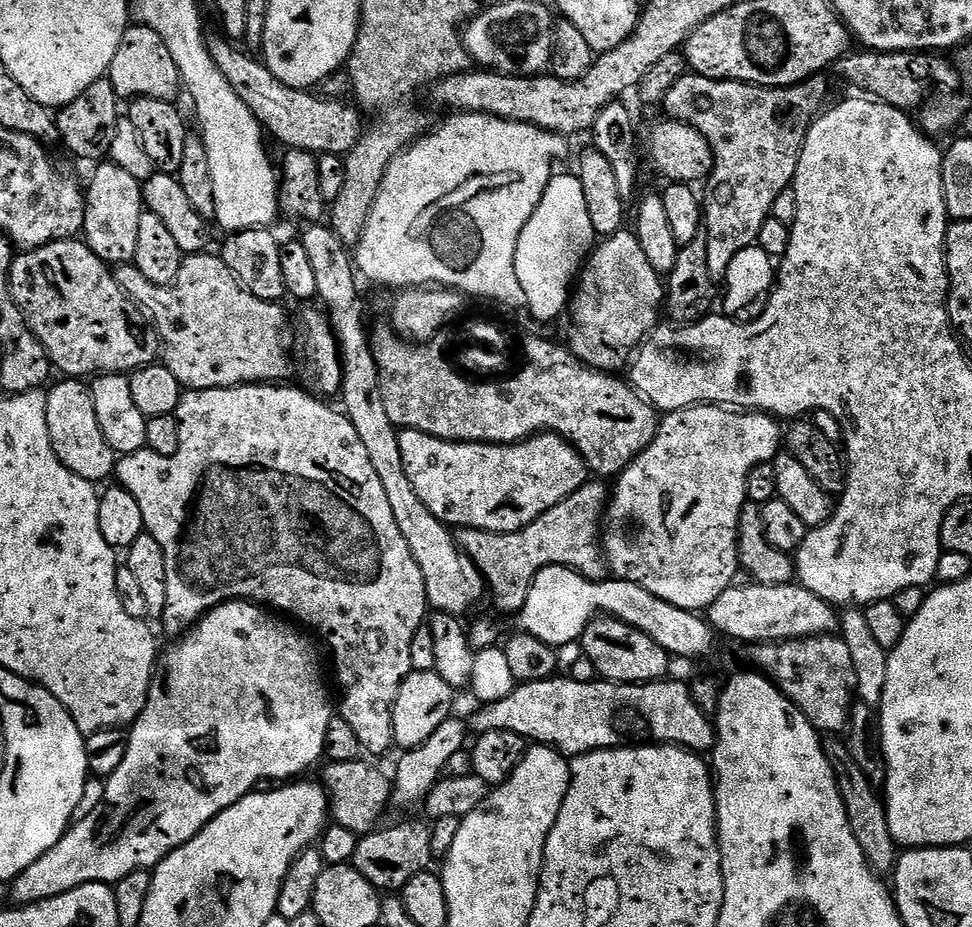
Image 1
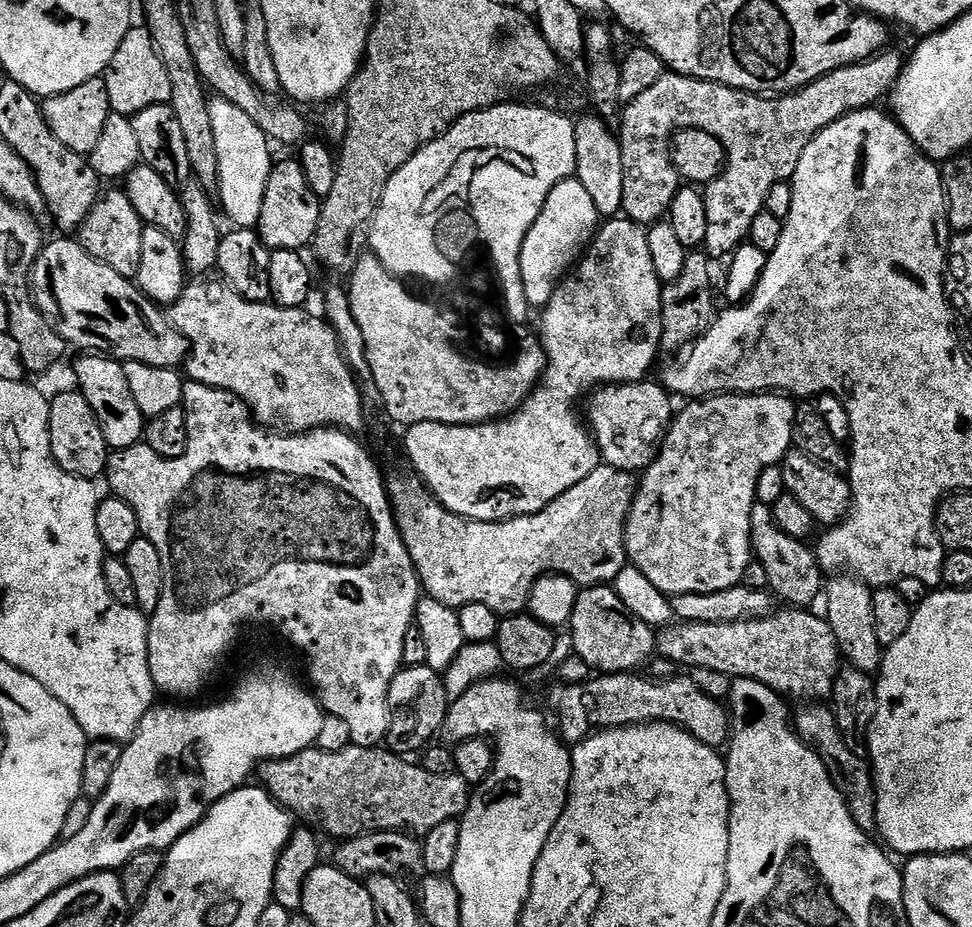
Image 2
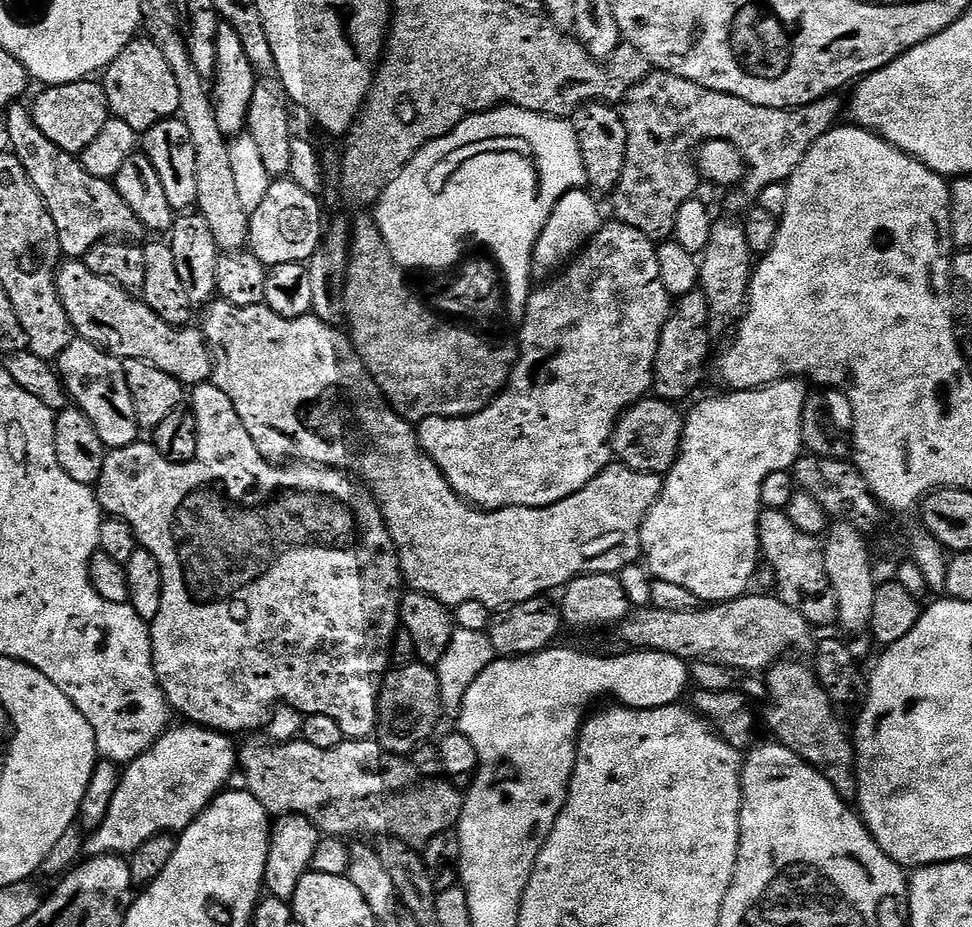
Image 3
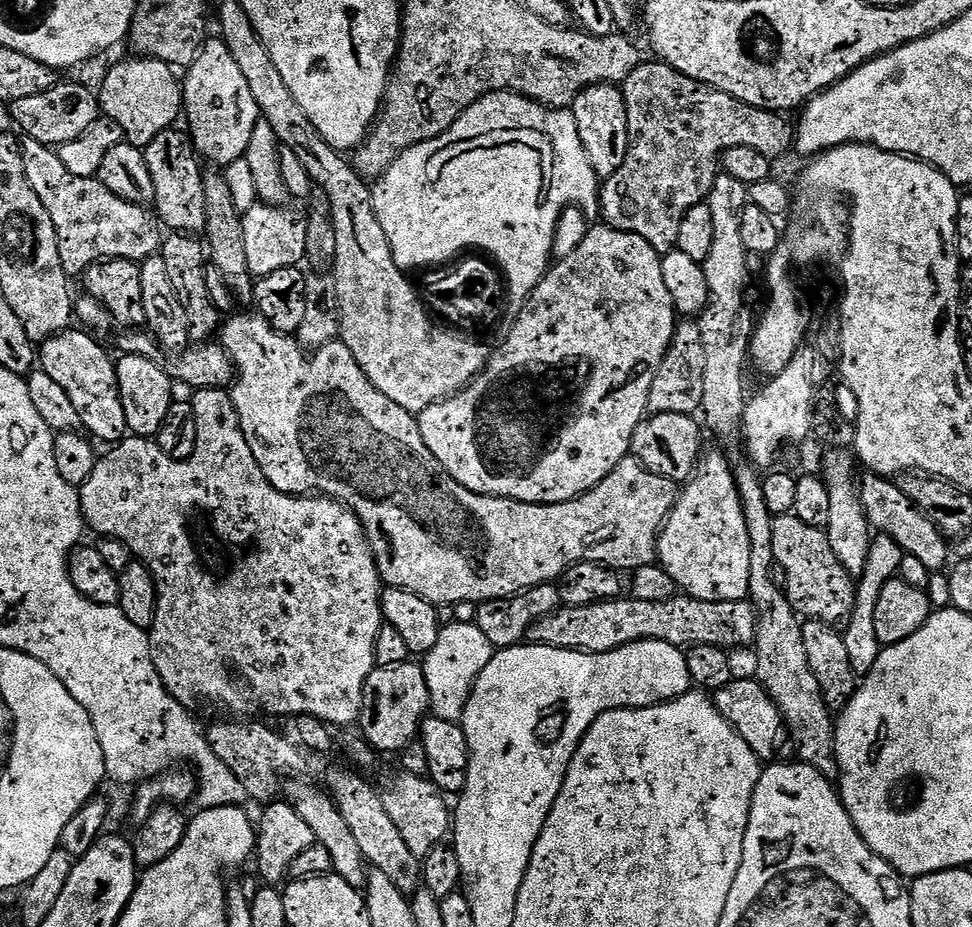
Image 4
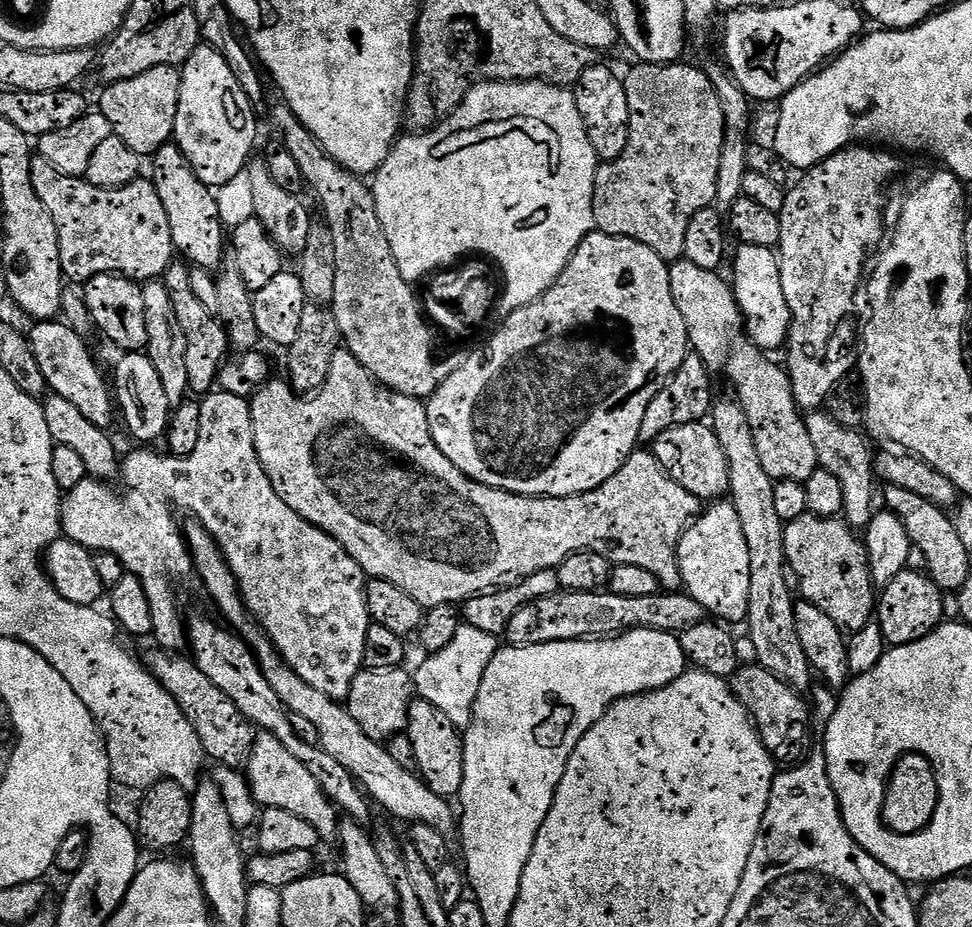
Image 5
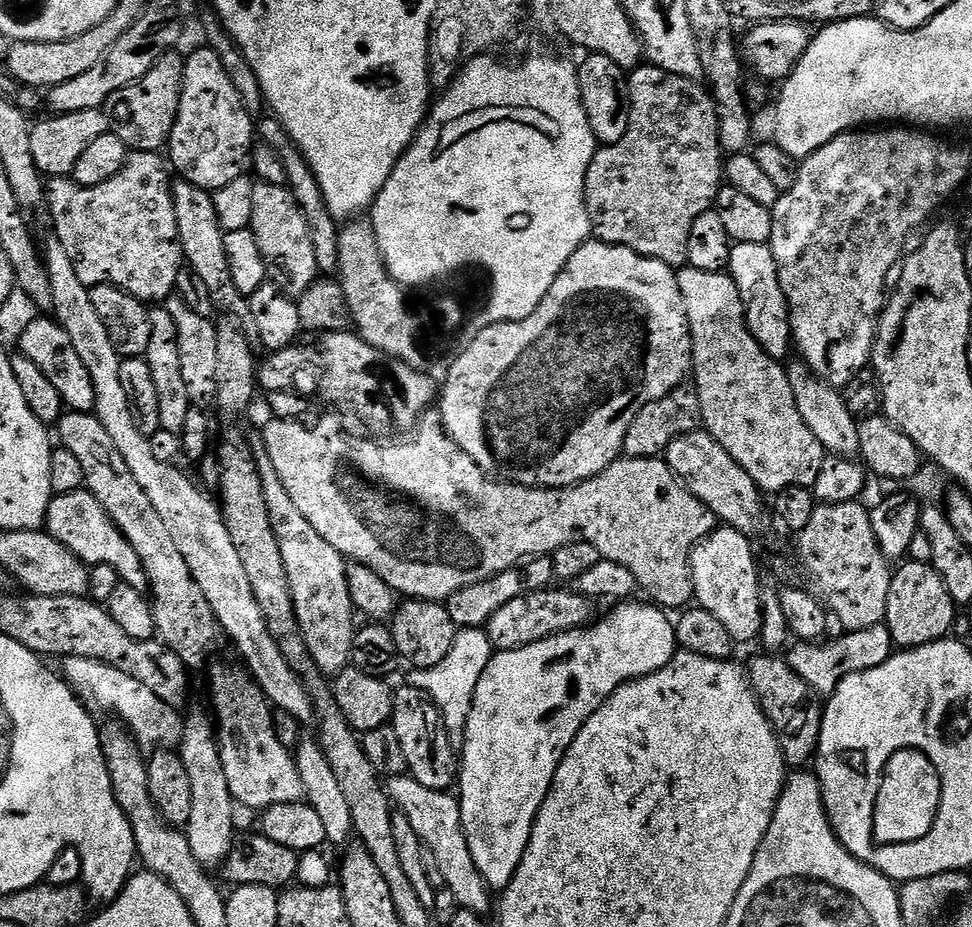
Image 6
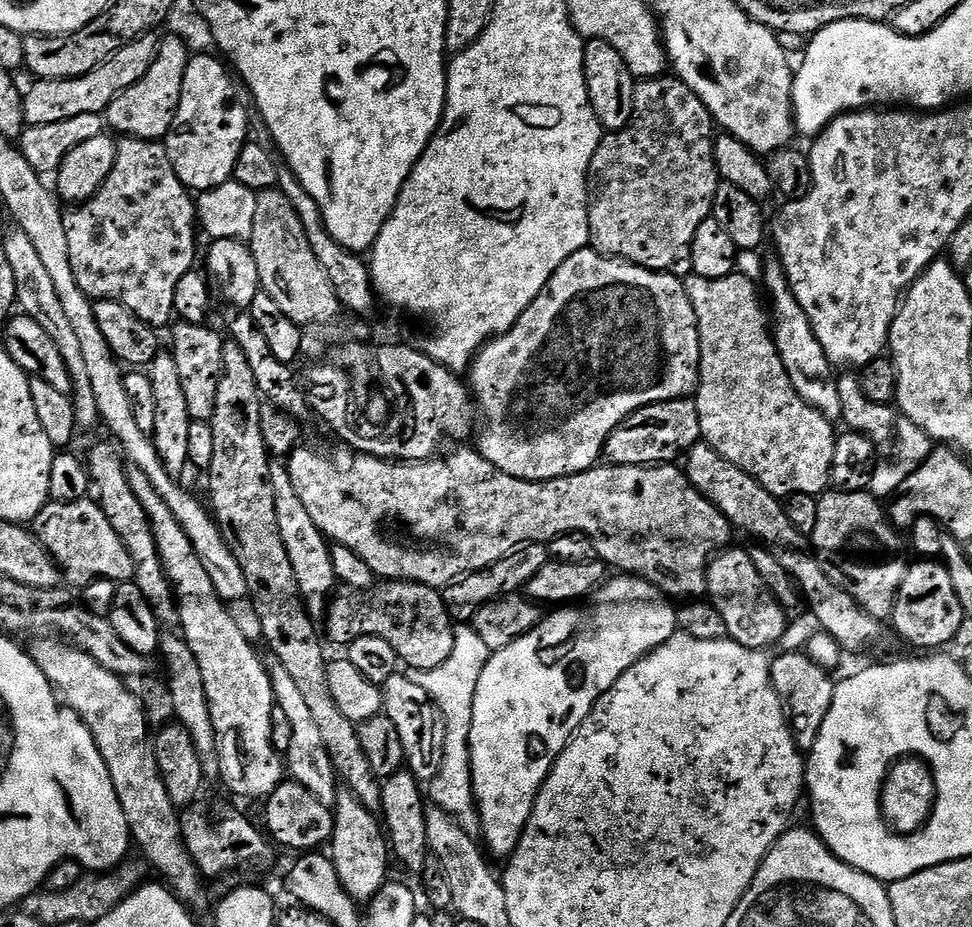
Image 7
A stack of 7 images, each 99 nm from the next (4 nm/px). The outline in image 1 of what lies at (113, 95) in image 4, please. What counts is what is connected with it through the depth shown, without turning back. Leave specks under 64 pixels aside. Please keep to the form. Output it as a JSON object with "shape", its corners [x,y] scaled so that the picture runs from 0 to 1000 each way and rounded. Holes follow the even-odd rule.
{"shape":[[[137,25],[128,35],[126,45],[121,50],[121,58],[117,58],[117,67],[113,67],[109,85],[117,93],[124,109],[135,110],[142,106],[163,106],[164,108],[184,109],[187,104],[185,77],[175,59],[171,45],[167,45],[158,32]]]}

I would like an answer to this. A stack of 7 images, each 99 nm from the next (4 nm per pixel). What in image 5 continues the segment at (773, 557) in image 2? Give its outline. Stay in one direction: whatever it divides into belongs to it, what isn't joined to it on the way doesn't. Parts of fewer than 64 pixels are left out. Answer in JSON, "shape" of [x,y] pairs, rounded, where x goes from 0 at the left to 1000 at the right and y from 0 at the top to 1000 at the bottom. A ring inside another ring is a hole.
{"shape":[[[834,554],[817,559],[817,563],[807,567],[807,592],[814,620],[821,631],[822,642],[842,654],[842,658],[846,658],[850,667],[858,670],[858,675],[865,677],[869,684],[880,684],[898,672],[903,660],[903,635],[895,619],[893,594],[888,581],[867,560]]]}

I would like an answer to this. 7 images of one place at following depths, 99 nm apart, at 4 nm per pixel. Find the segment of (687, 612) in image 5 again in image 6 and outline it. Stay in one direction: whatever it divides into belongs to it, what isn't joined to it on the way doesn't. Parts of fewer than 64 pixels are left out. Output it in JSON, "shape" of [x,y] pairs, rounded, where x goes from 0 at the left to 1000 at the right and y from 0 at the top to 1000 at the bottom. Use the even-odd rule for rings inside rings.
{"shape":[[[583,633],[559,634],[557,639],[537,641],[537,645],[521,649],[521,654],[516,654],[508,662],[508,667],[504,667],[500,681],[510,703],[528,703],[537,701],[537,697],[558,693],[562,688],[592,677],[606,676],[611,669],[609,656],[611,656],[610,648],[604,647],[599,641],[590,639]]]}

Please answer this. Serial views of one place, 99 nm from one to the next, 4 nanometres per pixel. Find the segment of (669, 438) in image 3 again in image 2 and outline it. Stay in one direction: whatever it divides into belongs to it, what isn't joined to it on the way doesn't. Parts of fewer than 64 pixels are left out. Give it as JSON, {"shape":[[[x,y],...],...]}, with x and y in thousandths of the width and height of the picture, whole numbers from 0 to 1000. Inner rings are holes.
{"shape":[[[655,412],[652,414],[632,414],[618,417],[608,424],[609,433],[605,436],[605,449],[603,444],[603,457],[613,477],[613,484],[617,487],[617,495],[620,499],[635,505],[641,509],[651,511],[662,510],[679,491],[679,483],[683,480],[683,474],[687,471],[687,464],[693,452],[692,428],[678,413]]]}

